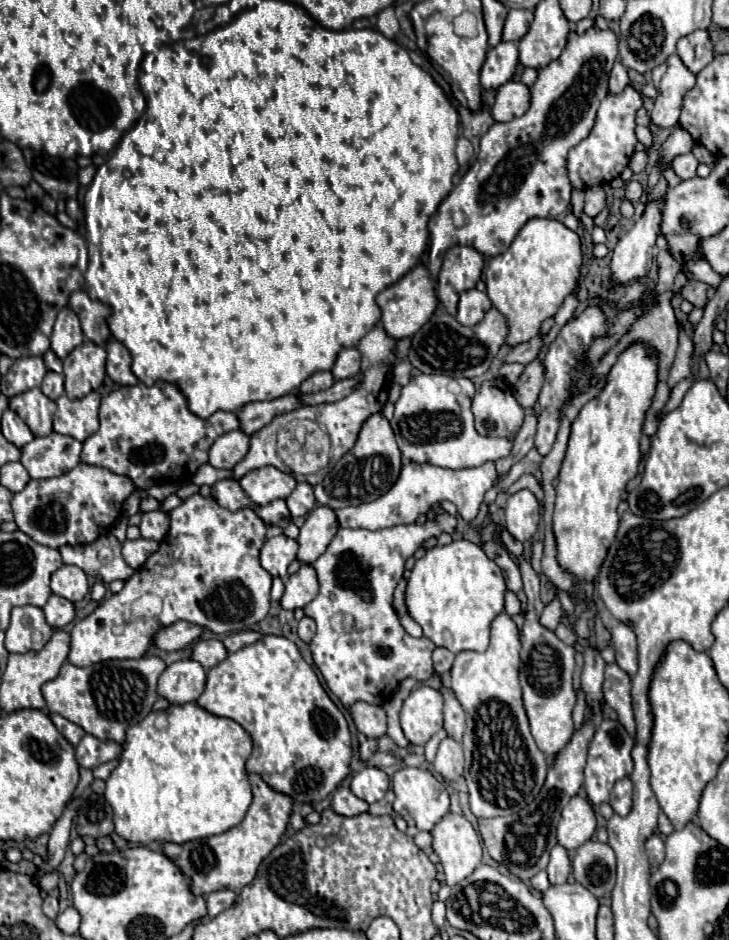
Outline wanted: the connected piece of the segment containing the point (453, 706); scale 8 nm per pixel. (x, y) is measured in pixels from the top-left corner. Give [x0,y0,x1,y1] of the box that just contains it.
[441,686,465,740]

